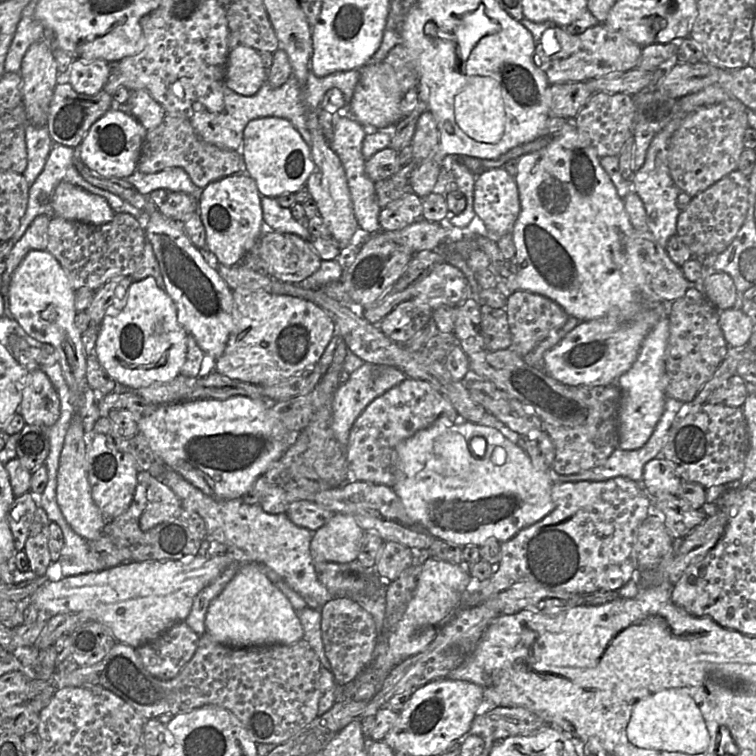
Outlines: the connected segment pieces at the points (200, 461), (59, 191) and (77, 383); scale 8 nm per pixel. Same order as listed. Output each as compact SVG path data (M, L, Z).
M236 395L227 399L200 399L162 404L158 405L151 414L141 416L138 422L138 434L142 434L147 439L152 451L161 457L170 469L177 472L186 481L201 490L204 494L220 500L237 499L241 498L249 491L257 478L264 476L268 468L283 456L286 450L295 441L296 436L300 433L288 431L277 417L276 413L271 409L270 403L277 402L266 402L263 399L252 399L247 396Z
M68 182L55 189L52 202L56 217L100 226L113 220L114 211L107 201Z
M31 250L29 251L25 257L22 259L21 263L18 265L18 267L15 269L15 271L12 274L8 295L9 295L9 307L10 310L15 318L15 320L19 323L19 325L24 329L24 331L30 335L31 337L35 338L36 340L42 342L42 343L48 343L53 345L53 347L58 352L58 363L61 366L63 377L68 385L68 388L72 394L73 397L75 397L75 408L76 408L76 399L81 399L83 394L86 392L87 386L89 386L87 378L86 378L86 354L83 348L83 344L81 341L81 332L77 328L75 324L75 315L77 313L75 309L75 303L74 303L74 294L75 289L72 287L66 272L58 262L58 260L47 250Z

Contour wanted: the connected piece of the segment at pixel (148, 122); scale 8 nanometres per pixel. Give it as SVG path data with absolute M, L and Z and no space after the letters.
M145 90L130 91L130 96L125 105L129 106L132 115L146 131L159 126L166 116L163 107L157 103Z

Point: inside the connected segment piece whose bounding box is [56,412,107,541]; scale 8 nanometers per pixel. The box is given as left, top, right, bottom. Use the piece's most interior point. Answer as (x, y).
(73, 496)

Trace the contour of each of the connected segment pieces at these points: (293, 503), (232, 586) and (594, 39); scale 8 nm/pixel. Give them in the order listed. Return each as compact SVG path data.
M301 499L291 500L285 513L294 524L312 532L325 525L334 515L331 510Z
M243 564L223 591L214 598L205 616L206 633L232 648L292 645L303 638L303 627L287 597L266 576L263 565Z
M597 24L579 35L571 35L559 26L551 28L560 45L560 50L547 55L542 46L535 45L533 56L533 62L545 74L550 85L584 82L612 73L624 73L636 68L639 64L642 47L606 24Z

